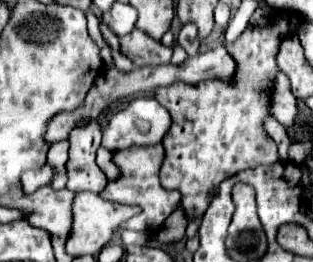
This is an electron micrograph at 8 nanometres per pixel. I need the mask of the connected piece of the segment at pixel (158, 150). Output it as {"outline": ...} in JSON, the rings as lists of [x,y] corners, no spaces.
{"outline":[[[148,145],[148,147],[132,147],[132,149],[122,149],[112,153],[112,163],[120,169],[120,177],[114,181],[108,181],[108,185],[100,191],[102,199],[122,203],[122,205],[136,205],[142,209],[140,215],[124,221],[116,229],[116,233],[122,233],[124,229],[134,229],[134,231],[156,231],[160,225],[166,221],[166,217],[180,205],[180,193],[176,191],[166,191],[160,187],[158,181],[158,171],[164,161],[164,149],[162,145]]]}

